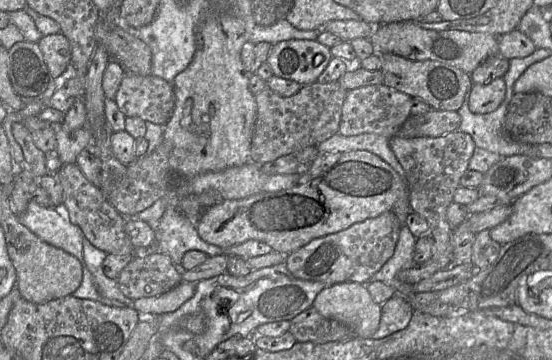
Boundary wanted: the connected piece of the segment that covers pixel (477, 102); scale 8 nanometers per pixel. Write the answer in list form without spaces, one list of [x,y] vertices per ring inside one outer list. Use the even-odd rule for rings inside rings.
[[[502,77],[488,84],[474,84],[468,94],[468,107],[472,113],[484,114],[498,108],[505,97],[506,84]]]

